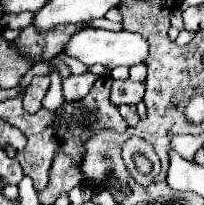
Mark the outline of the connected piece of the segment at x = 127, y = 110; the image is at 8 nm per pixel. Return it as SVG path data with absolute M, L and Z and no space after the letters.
M119 105L119 111L123 115L123 119L127 122L128 126L134 127L139 121L137 107L127 107L127 105Z

